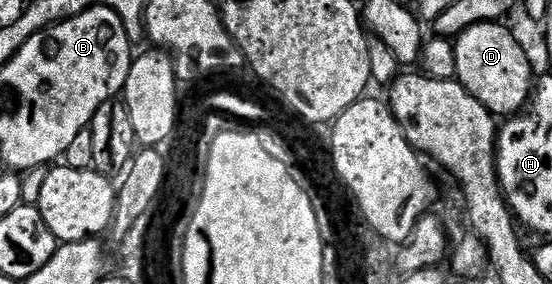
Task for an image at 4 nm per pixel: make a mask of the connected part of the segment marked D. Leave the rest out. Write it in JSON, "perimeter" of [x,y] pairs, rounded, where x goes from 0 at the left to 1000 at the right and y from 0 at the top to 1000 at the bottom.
{"perimeter":[[[908,77],[862,85],[826,130],[822,169],[826,282],[900,415],[928,415],[957,370],[969,306],[958,197]]]}

